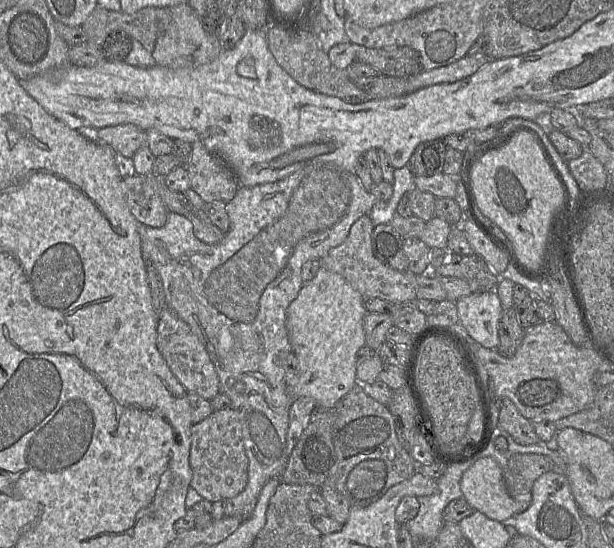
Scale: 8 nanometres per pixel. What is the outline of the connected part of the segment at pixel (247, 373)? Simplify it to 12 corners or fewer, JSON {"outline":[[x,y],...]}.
{"outline":[[355,173],[239,186],[218,244],[139,224],[240,416],[248,519],[287,466],[286,311],[369,215]]}

